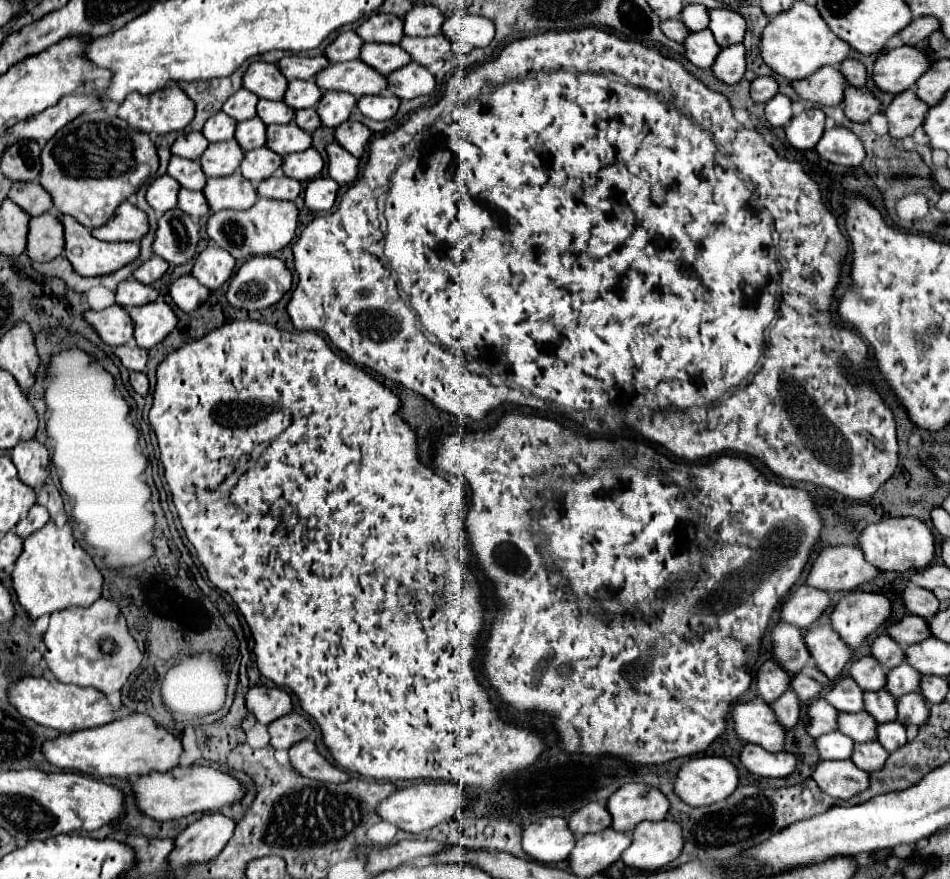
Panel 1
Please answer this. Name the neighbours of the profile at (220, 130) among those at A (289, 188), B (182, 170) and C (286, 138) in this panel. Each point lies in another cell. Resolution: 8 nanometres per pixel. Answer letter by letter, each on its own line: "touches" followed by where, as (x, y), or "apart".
A: apart
B: apart
C: apart

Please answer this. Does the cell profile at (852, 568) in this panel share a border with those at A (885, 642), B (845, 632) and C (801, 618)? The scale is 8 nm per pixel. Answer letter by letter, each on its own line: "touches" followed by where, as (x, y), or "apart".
A: apart
B: touches (847, 591)
C: touches (819, 588)

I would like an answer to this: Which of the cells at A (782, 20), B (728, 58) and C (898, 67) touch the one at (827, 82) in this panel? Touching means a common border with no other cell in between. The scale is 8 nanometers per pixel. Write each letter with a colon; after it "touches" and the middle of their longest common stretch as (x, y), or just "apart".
A: touches (814, 72)
B: apart
C: apart

